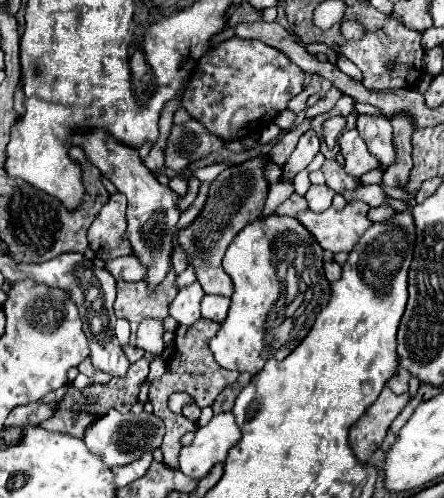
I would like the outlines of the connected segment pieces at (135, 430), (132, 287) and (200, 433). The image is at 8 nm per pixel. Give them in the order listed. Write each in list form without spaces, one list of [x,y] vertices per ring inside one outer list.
[[[111,408],[105,416],[99,416],[95,422],[89,424],[83,440],[89,448],[89,452],[93,452],[95,456],[101,456],[103,464],[107,464],[109,468],[115,468],[115,466],[125,466],[125,464],[141,458],[149,450],[161,448],[163,436],[165,436],[165,424],[153,412],[121,414],[119,410]]]
[[[175,270],[169,272],[169,278],[161,282],[161,288],[149,296],[145,292],[145,282],[135,284],[117,284],[115,316],[125,318],[131,324],[131,344],[135,346],[135,330],[143,318],[167,318],[169,304],[175,298]]]
[[[231,412],[213,416],[213,420],[195,432],[191,446],[181,448],[181,472],[193,480],[203,478],[217,462],[225,460],[227,450],[241,438]]]

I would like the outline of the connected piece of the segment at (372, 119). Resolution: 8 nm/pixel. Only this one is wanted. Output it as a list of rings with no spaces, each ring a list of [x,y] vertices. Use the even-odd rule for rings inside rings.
[[[359,116],[357,130],[383,170],[395,164],[397,148],[393,144],[393,128],[385,116]]]

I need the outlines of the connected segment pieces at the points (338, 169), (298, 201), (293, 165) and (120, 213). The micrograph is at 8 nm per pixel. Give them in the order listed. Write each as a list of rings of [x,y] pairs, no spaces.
[[[335,158],[325,160],[321,172],[323,172],[325,178],[327,178],[327,186],[333,188],[337,194],[343,194],[343,192],[347,192],[347,190],[359,190],[359,188],[363,186],[361,180],[355,178],[355,176],[349,176],[349,174],[345,172],[345,168],[343,168]]]
[[[293,194],[293,196],[291,196],[287,202],[283,202],[283,204],[277,208],[277,212],[275,212],[275,214],[297,216],[297,214],[301,214],[301,212],[305,212],[305,210],[309,210],[307,200],[305,200],[303,196],[299,196],[299,194]]]
[[[309,128],[309,130],[301,136],[301,140],[299,140],[297,148],[293,150],[291,158],[287,160],[287,164],[283,166],[283,176],[281,176],[281,178],[289,180],[289,178],[293,178],[297,172],[301,172],[303,168],[307,168],[309,162],[319,154],[319,148],[321,148],[321,138],[315,134],[313,128]]]
[[[121,192],[113,194],[109,204],[101,208],[97,220],[91,224],[87,238],[97,258],[113,260],[131,254],[129,242],[125,238],[125,230],[127,230],[125,210],[127,210],[127,198]]]

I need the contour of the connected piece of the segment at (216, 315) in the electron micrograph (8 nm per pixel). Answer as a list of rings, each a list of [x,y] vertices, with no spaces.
[[[207,294],[201,300],[201,316],[215,320],[215,322],[223,322],[227,316],[227,308],[229,308],[229,298],[225,296],[211,296]]]

